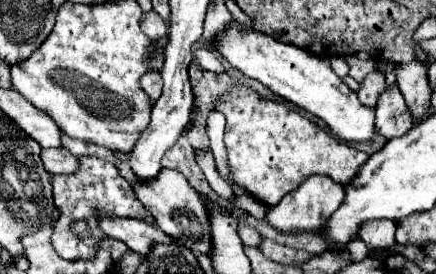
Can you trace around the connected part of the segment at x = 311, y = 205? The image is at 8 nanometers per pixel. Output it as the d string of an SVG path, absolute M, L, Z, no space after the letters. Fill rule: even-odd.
M315 174L303 182L293 194L285 194L277 206L267 208L265 220L281 234L299 234L299 232L321 232L331 220L333 212L345 202L345 190L341 184L335 184L331 178Z

